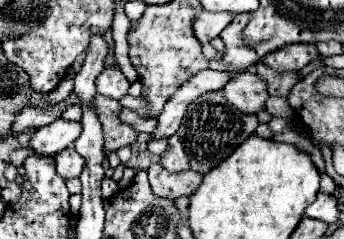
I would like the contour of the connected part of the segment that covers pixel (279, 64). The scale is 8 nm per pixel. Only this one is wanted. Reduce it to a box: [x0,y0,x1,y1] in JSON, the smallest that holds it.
[266,44,318,70]

